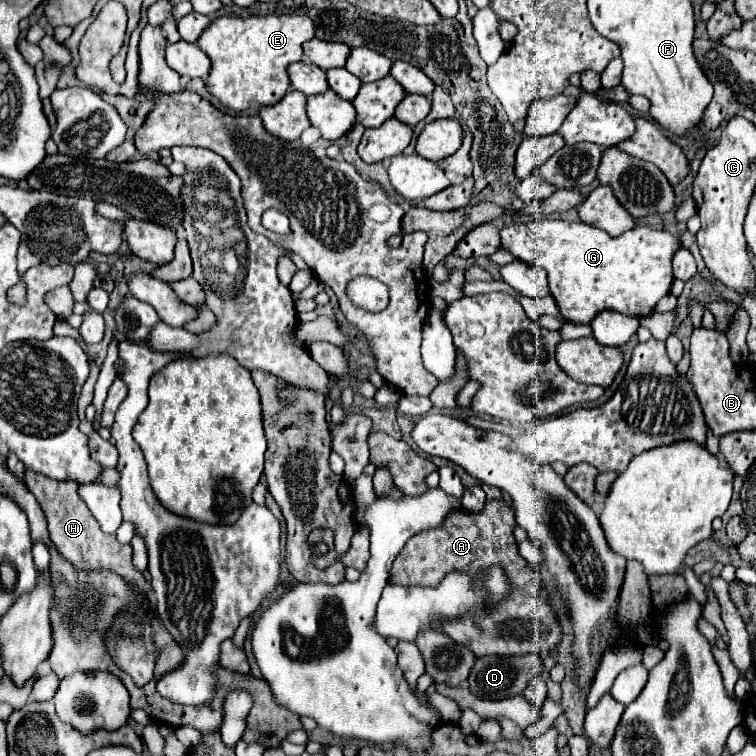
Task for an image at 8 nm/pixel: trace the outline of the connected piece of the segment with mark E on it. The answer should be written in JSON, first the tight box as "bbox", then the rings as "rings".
{"bbox":[198,15,314,113],"rings":[[[268,15],[268,17],[248,17],[248,19],[218,17],[216,21],[212,21],[206,27],[206,31],[198,39],[198,47],[212,61],[212,69],[210,69],[206,87],[224,107],[228,107],[236,113],[274,105],[286,95],[286,91],[290,87],[286,67],[290,63],[296,63],[302,59],[302,43],[312,37],[314,37],[314,25],[312,25],[310,17],[306,17],[306,15]]]}

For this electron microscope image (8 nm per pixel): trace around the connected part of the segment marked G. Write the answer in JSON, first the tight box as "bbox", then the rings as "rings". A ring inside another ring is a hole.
{"bbox":[500,219,680,323],"rings":[[[538,219],[528,223],[512,223],[500,229],[502,247],[510,249],[520,261],[546,269],[552,297],[556,299],[562,317],[570,323],[590,323],[598,311],[612,309],[628,317],[646,317],[652,313],[654,305],[670,291],[672,285],[672,257],[680,247],[680,241],[668,231],[650,229],[646,225],[636,225],[634,229],[622,233],[620,237],[610,237],[606,231],[590,227],[582,221],[562,221],[562,219]]]}

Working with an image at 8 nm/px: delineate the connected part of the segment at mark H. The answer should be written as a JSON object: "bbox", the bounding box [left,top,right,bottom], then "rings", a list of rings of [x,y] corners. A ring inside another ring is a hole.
{"bbox":[24,469,148,593],"rings":[[[30,469],[24,471],[24,483],[34,493],[36,501],[40,503],[46,521],[50,539],[54,541],[56,549],[72,561],[78,569],[112,569],[118,575],[122,575],[126,581],[130,581],[132,587],[138,587],[142,593],[148,591],[148,585],[144,581],[144,575],[132,565],[132,547],[118,543],[114,535],[108,535],[100,529],[98,521],[90,513],[84,499],[78,495],[80,483],[78,481],[58,481],[50,477],[42,477]]]}

